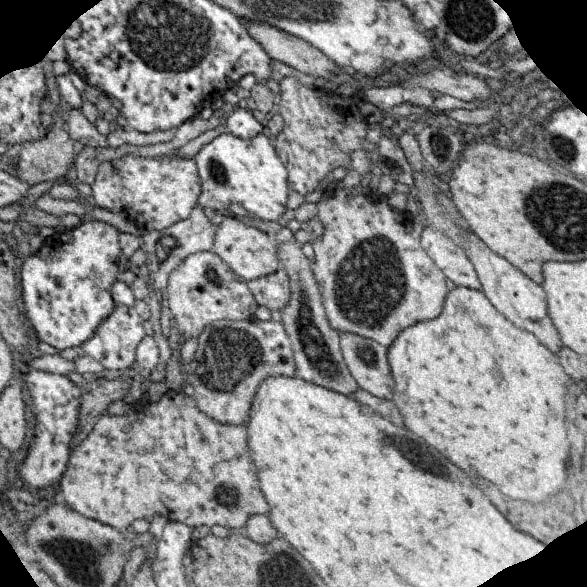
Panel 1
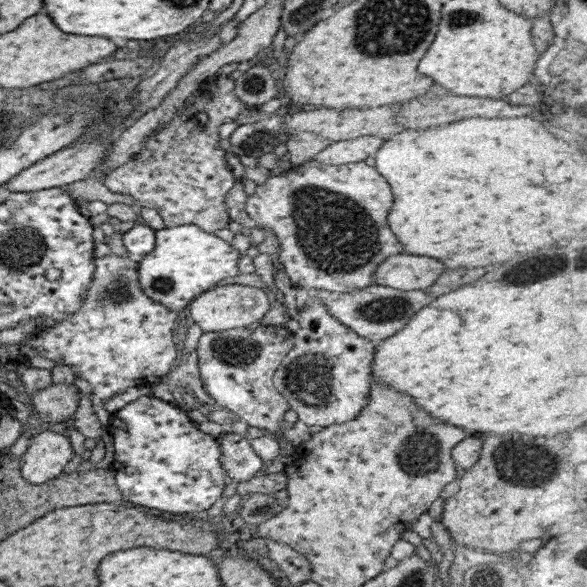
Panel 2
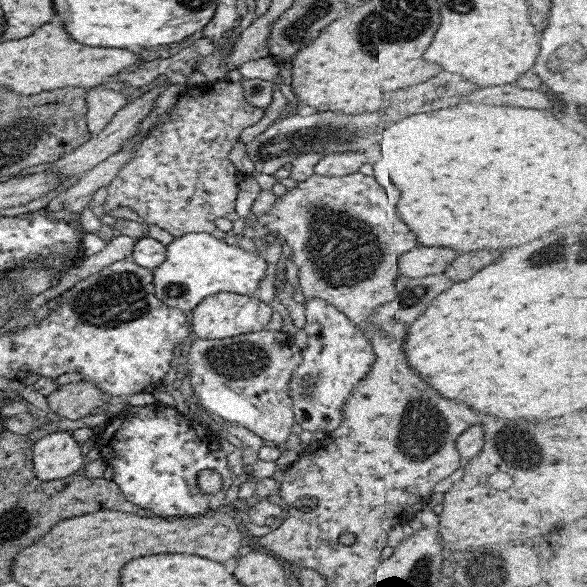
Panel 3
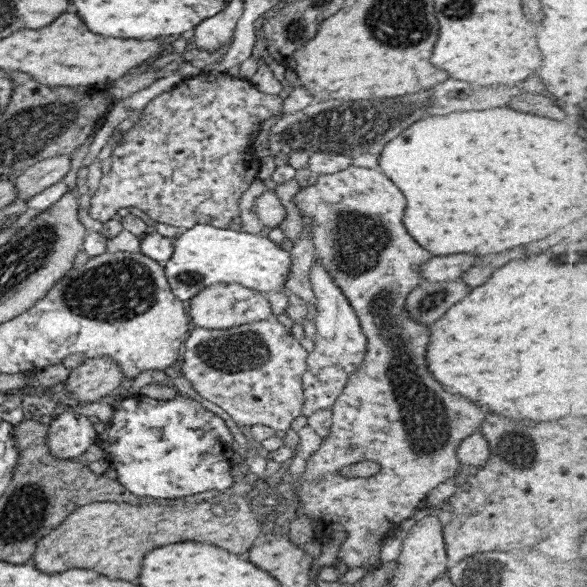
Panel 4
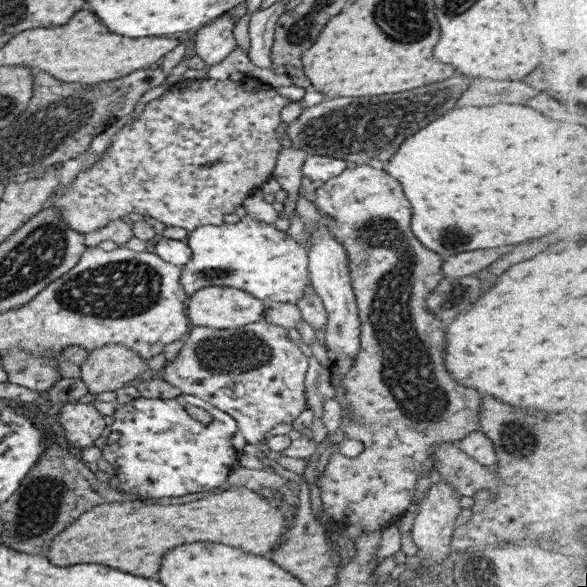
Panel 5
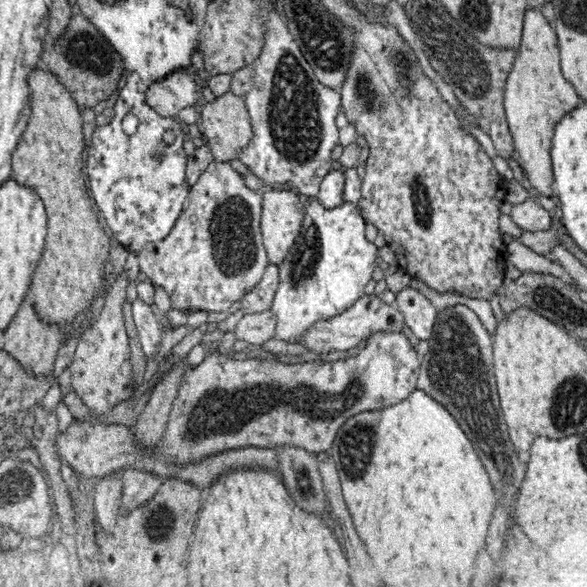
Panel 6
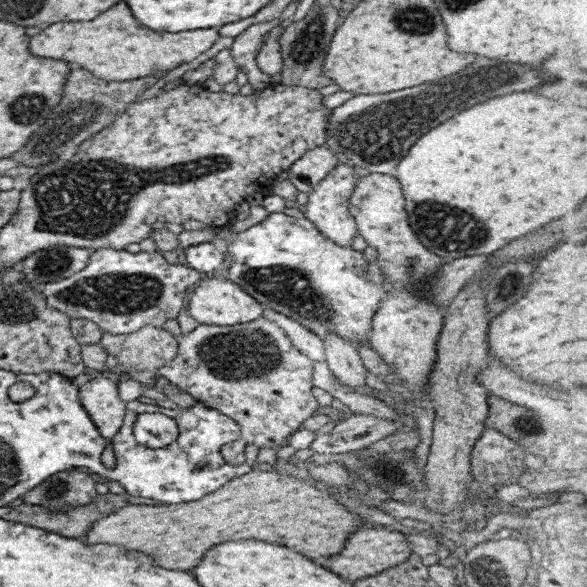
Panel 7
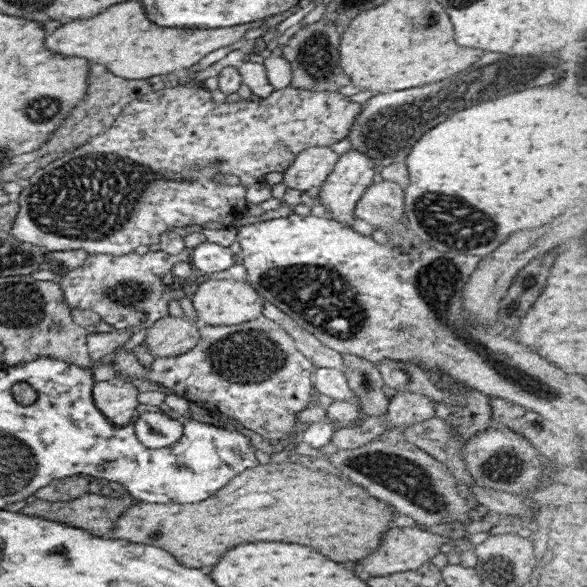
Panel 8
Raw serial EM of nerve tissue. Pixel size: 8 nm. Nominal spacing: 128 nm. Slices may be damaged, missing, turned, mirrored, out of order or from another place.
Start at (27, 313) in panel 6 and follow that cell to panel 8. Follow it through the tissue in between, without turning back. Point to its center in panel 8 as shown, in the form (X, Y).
(406, 549)

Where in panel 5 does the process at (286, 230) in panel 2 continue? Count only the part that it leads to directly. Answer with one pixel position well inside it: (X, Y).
(402, 403)

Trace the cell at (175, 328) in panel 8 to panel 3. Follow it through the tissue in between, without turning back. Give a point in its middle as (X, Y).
(76, 400)

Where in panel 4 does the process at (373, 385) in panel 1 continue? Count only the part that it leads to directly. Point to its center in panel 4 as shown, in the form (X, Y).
(449, 268)

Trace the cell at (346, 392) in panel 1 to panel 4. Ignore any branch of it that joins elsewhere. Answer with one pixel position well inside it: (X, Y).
(431, 301)

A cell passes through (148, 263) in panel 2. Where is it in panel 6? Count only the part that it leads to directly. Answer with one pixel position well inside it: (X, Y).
(326, 271)

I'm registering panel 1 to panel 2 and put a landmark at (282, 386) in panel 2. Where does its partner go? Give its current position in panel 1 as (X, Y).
(211, 337)

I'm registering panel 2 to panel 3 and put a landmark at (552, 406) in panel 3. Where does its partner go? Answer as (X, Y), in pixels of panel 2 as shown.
(552, 415)

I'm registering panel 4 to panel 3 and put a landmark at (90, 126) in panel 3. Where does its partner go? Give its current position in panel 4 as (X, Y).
(90, 117)

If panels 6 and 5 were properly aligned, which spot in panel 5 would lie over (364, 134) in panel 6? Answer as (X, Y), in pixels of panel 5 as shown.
(135, 221)

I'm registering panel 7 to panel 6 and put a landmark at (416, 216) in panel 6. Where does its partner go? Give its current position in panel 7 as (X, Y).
(218, 170)

